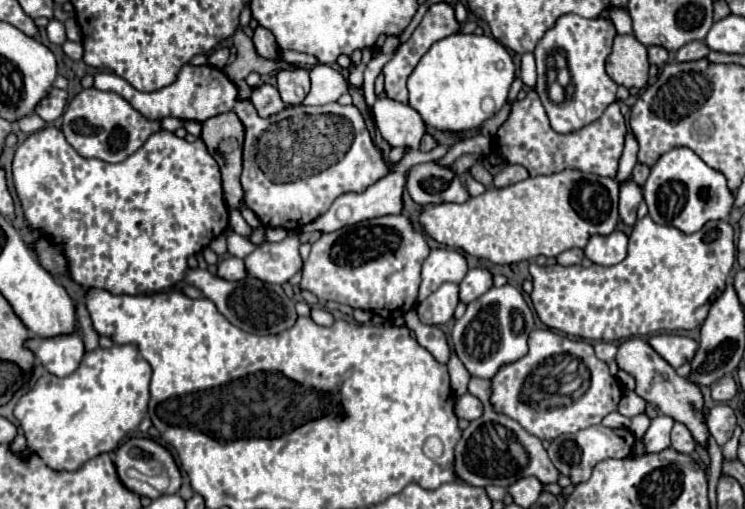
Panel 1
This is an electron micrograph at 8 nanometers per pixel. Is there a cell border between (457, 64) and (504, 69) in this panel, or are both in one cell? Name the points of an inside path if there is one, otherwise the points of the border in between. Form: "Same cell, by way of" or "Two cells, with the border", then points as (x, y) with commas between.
Same cell, by way of (479, 85)

